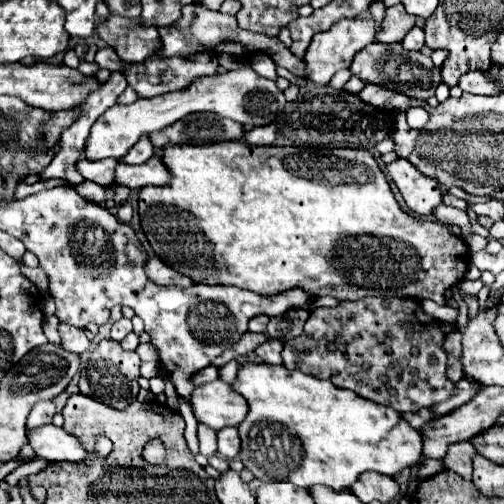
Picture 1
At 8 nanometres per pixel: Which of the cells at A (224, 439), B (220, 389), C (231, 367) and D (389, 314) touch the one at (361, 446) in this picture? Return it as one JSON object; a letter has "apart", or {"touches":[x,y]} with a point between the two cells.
{"A":{"touches":[240,440]},"B":{"touches":[244,399]},"C":{"touches":[236,375]},"D":{"touches":[343,387]}}

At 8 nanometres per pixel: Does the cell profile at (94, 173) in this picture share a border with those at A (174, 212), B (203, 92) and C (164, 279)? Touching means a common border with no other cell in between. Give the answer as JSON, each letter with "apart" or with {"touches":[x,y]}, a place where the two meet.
{"A":"apart","B":{"touches":[102,158]},"C":"apart"}

